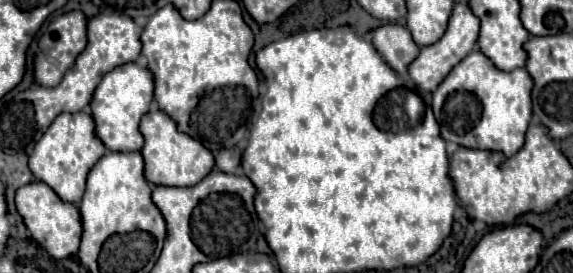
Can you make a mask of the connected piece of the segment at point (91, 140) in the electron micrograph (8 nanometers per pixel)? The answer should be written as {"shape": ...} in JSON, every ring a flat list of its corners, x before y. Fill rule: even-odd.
{"shape":[[84,111,62,113,52,121,48,131,36,143,34,153,30,155,28,167,30,167,32,175,38,181,50,185,64,203,78,205,78,201,82,199,84,189,86,189,86,175,104,153,106,153,106,147,94,135,94,121,92,121,90,113,84,113]]}

